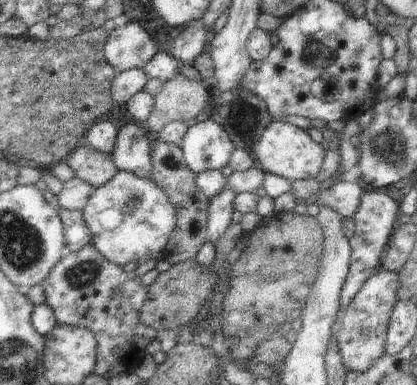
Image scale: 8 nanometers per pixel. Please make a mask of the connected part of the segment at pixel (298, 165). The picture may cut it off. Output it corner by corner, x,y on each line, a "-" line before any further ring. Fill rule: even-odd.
273,120
266,126
259,142
254,146
254,153
255,163
261,169
282,176
293,183
296,180
315,179
321,170
326,154
321,145
309,136
307,130
282,122
282,120

